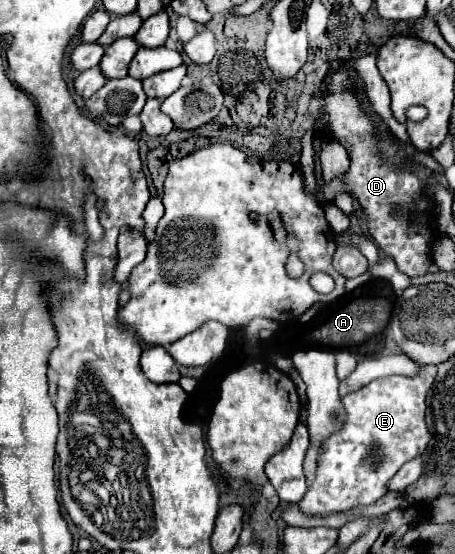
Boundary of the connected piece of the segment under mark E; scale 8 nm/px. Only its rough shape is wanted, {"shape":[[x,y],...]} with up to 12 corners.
{"shape":[[389,375],[345,395],[297,503],[371,505],[431,435],[433,377]]}

